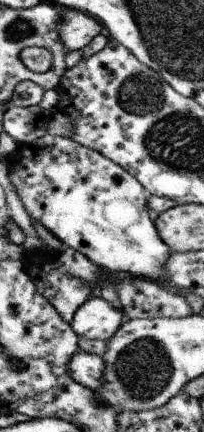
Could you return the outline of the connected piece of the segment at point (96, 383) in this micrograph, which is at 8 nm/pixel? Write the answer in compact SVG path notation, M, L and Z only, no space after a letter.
M79 350L68 362L68 374L83 387L88 387L91 391L100 391L105 382L104 367L104 360L99 355Z

